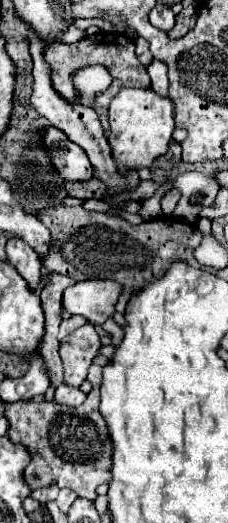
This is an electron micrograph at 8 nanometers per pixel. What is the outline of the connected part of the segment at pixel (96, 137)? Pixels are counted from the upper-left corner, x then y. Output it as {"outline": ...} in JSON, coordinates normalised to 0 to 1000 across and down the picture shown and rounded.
{"outline":[[[110,46],[118,54],[118,65],[127,65],[127,84],[136,84],[136,111],[145,111],[145,180],[136,180],[136,203],[180,218],[197,222],[241,245],[276,249],[294,256],[294,264],[329,275],[346,275],[399,314],[408,314],[408,325],[417,325],[417,337],[434,344],[452,344],[469,352],[469,363],[478,371],[504,371],[504,367],[539,367],[539,363],[566,363],[566,359],[592,359],[601,348],[610,348],[610,337],[592,329],[566,329],[557,337],[539,337],[522,329],[522,317],[513,317],[513,306],[496,302],[496,291],[487,291],[487,279],[478,279],[478,268],[461,264],[461,252],[443,245],[443,233],[425,226],[425,214],[408,207],[364,207],[346,199],[320,199],[320,195],[294,195],[285,187],[259,184],[259,176],[232,168],[232,157],[224,157],[224,126],[197,119],[189,111],[189,99],[197,99],[197,76],[180,76],[145,54],[127,46]]]}

